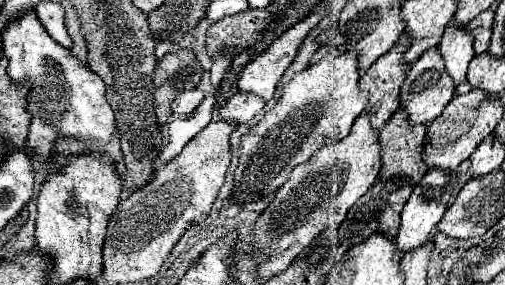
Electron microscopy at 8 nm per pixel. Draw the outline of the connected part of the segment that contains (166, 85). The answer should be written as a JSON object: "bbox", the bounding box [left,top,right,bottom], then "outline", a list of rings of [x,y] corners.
{"bbox":[154,51,202,125],"outline":[[[178,51],[164,55],[154,69],[154,111],[158,125],[166,125],[170,105],[180,91],[194,89],[202,77],[202,67],[194,53]]]}

